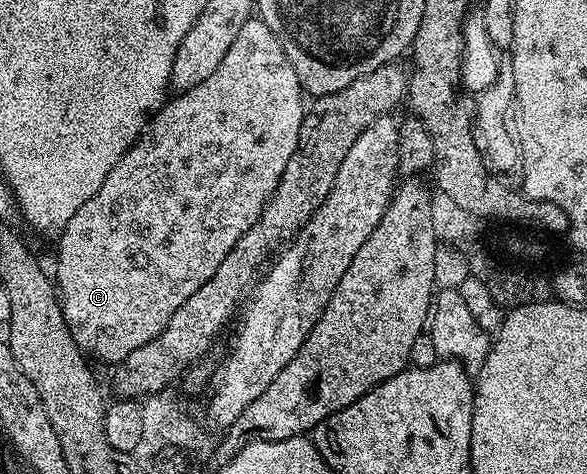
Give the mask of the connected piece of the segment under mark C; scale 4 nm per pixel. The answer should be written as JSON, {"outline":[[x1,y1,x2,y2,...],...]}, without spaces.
{"outline":[[249,18,242,26,242,30,238,30,238,38,230,42,230,50,226,50,226,58,218,62,218,70,214,70,210,78,198,82,198,86,173,95,173,100,169,99,149,119,144,131,133,142,126,155,116,163,114,170,110,170,110,174,106,174,106,182,102,182,102,190,98,190,98,194,94,194,90,202,78,206,74,218,70,218,70,222,66,222,66,226,58,234,60,245,56,248,54,283,60,297,60,309,64,321,68,323,68,333,72,336,72,340,80,351,91,357,93,361,96,359,109,366,118,365,131,352,138,350,138,346,146,346,146,342,158,338,170,322,174,310,178,310,178,306,182,306,182,302,186,302,186,298,190,298,190,294,194,294,194,290,198,290,198,286,202,286,202,282,206,282,210,274,218,270,218,266,222,266,222,258,226,258,226,254,234,250,234,242,238,242,238,238,242,238,242,234,246,234,246,230,250,230,250,226,258,222,266,202,275,194,278,182,282,178,282,170,286,170,286,162,290,162,298,146,306,104,299,99,298,74,294,74,294,66,290,66,290,58,286,58,279,42,273,41,272,36,269,35,270,31,270,26,266,26,264,20]]}

